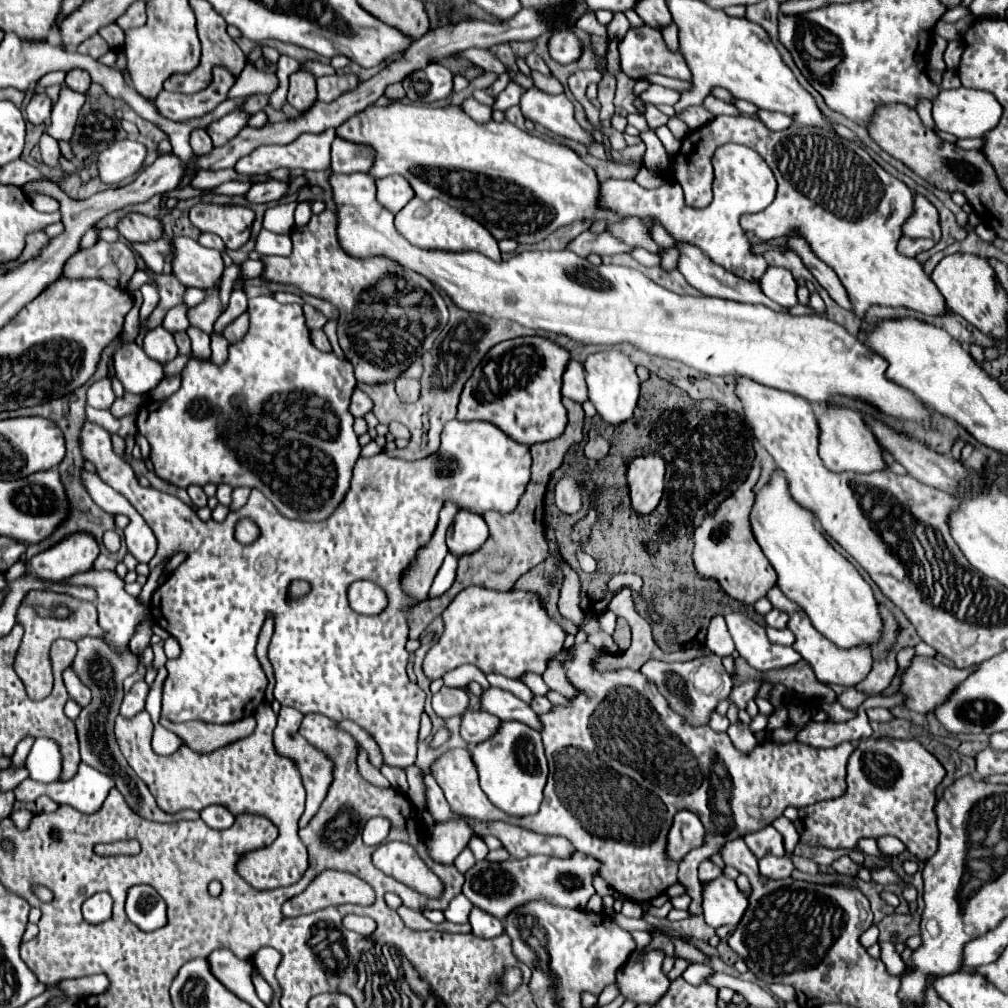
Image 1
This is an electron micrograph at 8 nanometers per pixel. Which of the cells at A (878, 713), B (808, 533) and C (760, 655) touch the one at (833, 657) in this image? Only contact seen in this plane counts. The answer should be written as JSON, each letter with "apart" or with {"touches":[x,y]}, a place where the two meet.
{"A":"apart","B":{"touches":[813,625]},"C":{"touches":[796,651]}}

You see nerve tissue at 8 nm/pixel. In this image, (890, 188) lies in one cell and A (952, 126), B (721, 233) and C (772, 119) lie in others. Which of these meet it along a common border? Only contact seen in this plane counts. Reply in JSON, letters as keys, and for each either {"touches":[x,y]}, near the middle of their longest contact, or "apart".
{"A":"apart","B":{"touches":[713,181]},"C":{"touches":[771,128]}}

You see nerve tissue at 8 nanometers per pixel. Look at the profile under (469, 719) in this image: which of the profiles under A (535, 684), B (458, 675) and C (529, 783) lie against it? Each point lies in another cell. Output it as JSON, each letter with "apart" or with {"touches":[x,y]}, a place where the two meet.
{"A":"apart","B":"apart","C":{"touches":[489,738]}}

